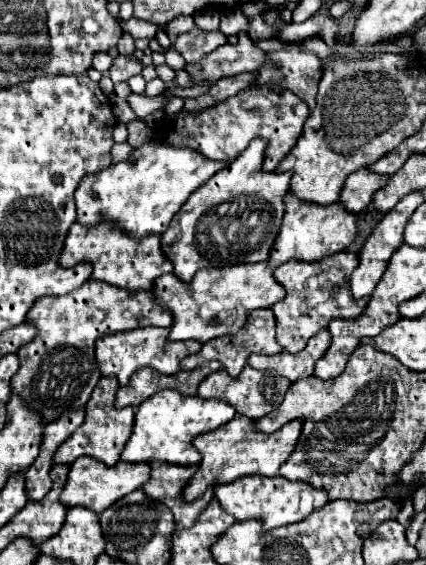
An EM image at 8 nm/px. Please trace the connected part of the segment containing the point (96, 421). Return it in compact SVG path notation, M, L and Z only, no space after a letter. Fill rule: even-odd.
M101 378L99 384L95 386L91 400L85 406L85 422L75 430L73 436L67 438L55 452L55 462L57 464L73 464L79 456L93 456L97 460L103 460L107 466L115 466L121 458L121 450L129 440L129 434L133 430L133 408L115 408L115 392L119 388L119 382L111 378Z

